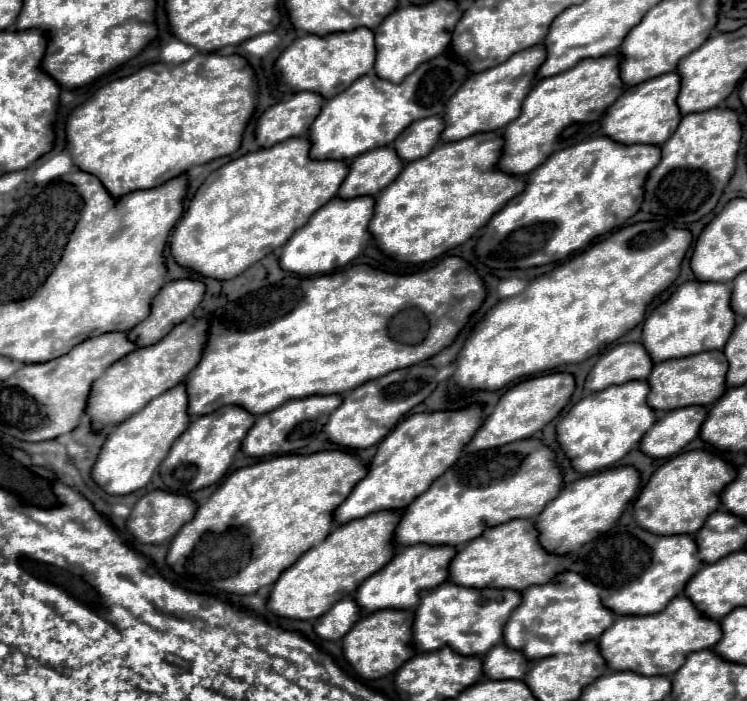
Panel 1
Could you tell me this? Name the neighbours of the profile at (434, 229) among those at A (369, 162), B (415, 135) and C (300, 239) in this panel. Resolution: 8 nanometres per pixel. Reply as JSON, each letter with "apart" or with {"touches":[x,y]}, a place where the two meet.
{"A":{"touches":[392,180]},"B":{"touches":[425,155]},"C":{"touches":[371,219]}}

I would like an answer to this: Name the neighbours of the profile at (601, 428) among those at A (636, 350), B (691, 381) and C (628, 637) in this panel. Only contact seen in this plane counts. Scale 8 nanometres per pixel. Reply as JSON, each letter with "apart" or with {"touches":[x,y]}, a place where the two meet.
{"A":{"touches":[617,383]},"B":{"touches":[647,399]},"C":"apart"}

